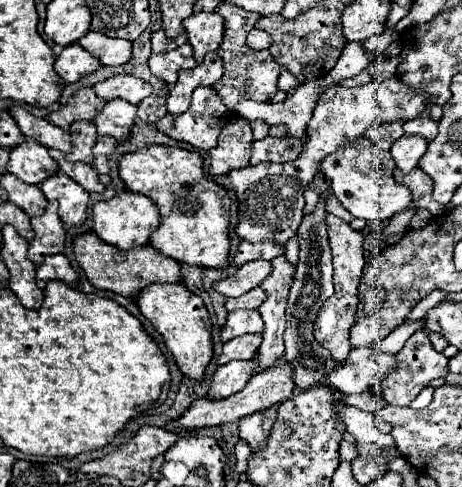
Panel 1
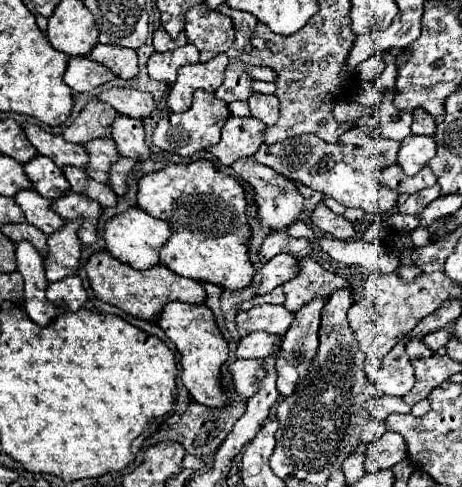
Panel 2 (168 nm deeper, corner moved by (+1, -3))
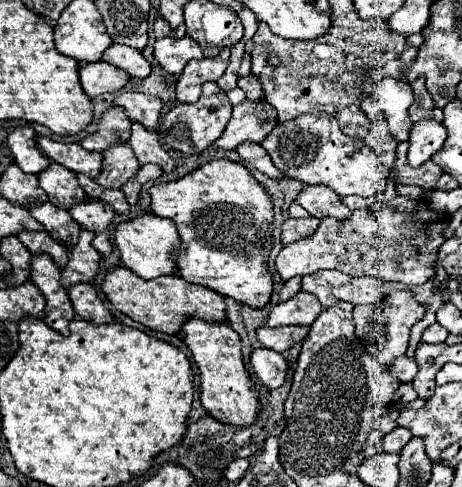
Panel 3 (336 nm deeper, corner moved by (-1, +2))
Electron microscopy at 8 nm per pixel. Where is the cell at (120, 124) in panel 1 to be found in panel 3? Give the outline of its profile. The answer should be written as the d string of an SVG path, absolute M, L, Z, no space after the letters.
M140 122L132 124L132 132L130 132L130 140L128 144L132 146L136 158L140 164L148 164L154 162L158 164L162 170L172 172L174 170L174 160L168 156L168 152L162 148L160 138L154 130L144 128Z

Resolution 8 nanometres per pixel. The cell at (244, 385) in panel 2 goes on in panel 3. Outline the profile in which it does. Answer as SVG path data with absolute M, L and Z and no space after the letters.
M258 348L258 350L252 350L250 364L252 364L252 370L254 370L256 378L268 390L280 388L284 384L288 362L284 360L282 354L272 352L272 350L266 350L266 348Z

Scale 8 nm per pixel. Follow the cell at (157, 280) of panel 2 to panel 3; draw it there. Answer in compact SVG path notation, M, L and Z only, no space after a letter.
M120 264L120 266L112 266L106 272L106 276L102 280L102 292L108 296L108 300L114 304L116 310L130 316L134 322L140 322L152 330L166 332L166 334L178 334L182 322L188 316L204 318L208 322L224 322L226 320L224 298L220 294L216 294L214 290L210 290L206 286L188 284L188 280L180 278L178 274L144 280Z

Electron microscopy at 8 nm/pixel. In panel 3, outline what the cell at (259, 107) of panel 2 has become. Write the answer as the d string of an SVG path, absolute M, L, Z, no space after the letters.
M252 74L252 76L248 76L248 78L240 78L238 80L238 86L246 92L246 98L248 100L264 100L266 98L266 94L264 94L264 88L260 86L260 82L258 82L258 78Z

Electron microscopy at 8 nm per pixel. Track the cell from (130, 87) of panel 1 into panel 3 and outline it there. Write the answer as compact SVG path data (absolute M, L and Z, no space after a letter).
M124 92L116 96L114 100L116 106L122 106L130 120L144 124L146 128L154 130L158 126L160 110L162 110L162 100L152 94L142 94L142 92Z

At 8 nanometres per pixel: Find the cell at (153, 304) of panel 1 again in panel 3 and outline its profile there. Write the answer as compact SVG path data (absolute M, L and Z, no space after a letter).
M186 318L186 322L180 328L180 336L184 344L190 348L200 372L200 400L204 410L212 418L226 424L252 424L258 412L258 392L242 362L240 336L224 322L206 322L200 318Z

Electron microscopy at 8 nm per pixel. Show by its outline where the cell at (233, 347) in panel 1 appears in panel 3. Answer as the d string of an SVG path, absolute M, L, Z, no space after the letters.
M280 326L280 328L258 328L256 338L260 346L276 350L276 352L286 352L294 342L302 342L308 334L310 326Z

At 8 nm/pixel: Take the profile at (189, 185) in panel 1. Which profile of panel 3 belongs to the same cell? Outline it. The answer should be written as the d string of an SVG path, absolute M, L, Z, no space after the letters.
M216 158L202 168L192 170L184 178L164 184L152 184L150 198L152 214L172 218L178 224L178 276L186 278L188 282L202 284L222 296L230 296L252 308L262 308L270 300L272 278L266 262L272 250L272 198L266 194L262 184L248 172L246 166L226 158Z

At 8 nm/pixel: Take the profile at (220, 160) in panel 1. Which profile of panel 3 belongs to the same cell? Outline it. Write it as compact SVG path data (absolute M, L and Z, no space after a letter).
M250 102L234 106L232 118L224 134L214 142L222 150L234 150L242 142L260 144L278 124L276 110L266 102Z

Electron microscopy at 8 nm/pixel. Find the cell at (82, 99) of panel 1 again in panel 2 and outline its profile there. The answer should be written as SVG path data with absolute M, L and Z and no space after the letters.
M92 99L62 137L76 145L86 145L92 139L110 137L110 125L114 123L116 115L118 113L110 105L102 103L100 99Z

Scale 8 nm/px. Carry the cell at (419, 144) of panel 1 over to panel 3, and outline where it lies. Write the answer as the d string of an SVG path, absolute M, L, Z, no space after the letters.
M422 120L420 124L414 124L410 130L410 148L408 148L408 164L418 168L426 160L432 158L434 152L442 148L446 140L446 128L444 124L436 120Z

